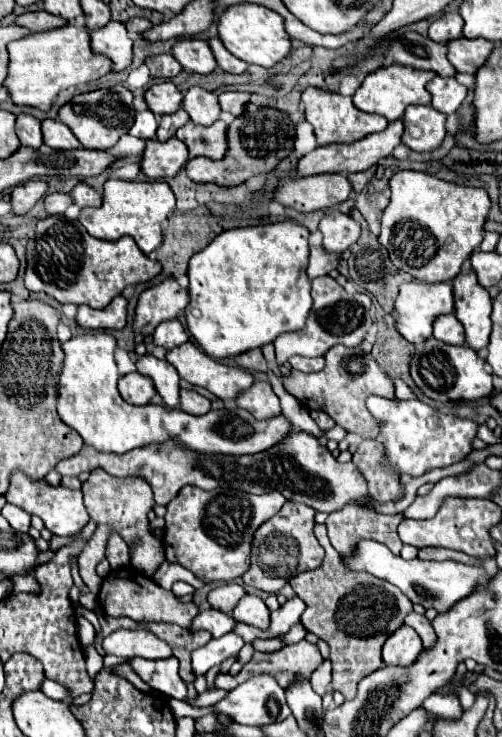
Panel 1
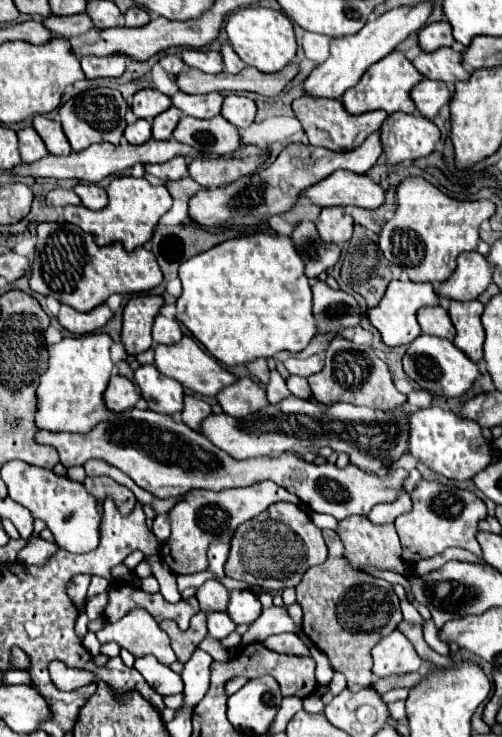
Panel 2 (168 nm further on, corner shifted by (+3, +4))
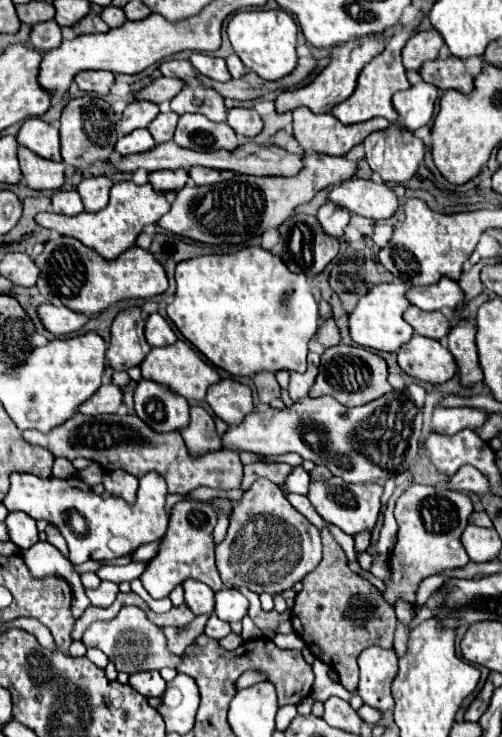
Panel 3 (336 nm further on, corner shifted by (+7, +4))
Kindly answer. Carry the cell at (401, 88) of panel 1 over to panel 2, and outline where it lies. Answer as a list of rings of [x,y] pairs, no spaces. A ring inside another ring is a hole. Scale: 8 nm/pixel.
[[[395,50],[389,56],[385,56],[385,60],[379,60],[377,64],[373,64],[373,68],[369,68],[369,72],[365,72],[365,76],[359,80],[359,84],[355,88],[349,88],[349,92],[343,94],[343,106],[351,114],[363,114],[371,110],[385,110],[387,114],[393,114],[393,112],[413,114],[417,112],[417,108],[415,108],[415,102],[411,100],[411,90],[421,80],[423,80],[423,74],[401,52]]]

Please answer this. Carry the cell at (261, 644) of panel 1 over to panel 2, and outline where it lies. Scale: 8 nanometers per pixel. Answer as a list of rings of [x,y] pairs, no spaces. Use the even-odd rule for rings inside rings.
[[[293,632],[269,636],[263,644],[265,644],[269,650],[283,652],[283,654],[309,654],[309,648],[307,648],[307,646],[303,644],[303,640],[301,640],[297,634],[293,634]]]

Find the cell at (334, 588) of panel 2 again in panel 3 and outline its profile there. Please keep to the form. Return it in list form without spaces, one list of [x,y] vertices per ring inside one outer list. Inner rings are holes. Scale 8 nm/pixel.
[[[329,528],[321,530],[321,540],[323,560],[309,576],[305,576],[303,590],[297,594],[291,610],[291,624],[315,658],[329,664],[339,674],[339,682],[349,692],[355,692],[357,656],[369,646],[393,648],[397,618],[395,610],[381,600],[381,592],[371,582],[347,568],[347,556],[335,542]]]

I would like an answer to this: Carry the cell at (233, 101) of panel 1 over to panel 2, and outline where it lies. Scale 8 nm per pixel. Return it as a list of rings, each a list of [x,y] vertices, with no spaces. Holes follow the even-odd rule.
[[[229,94],[223,100],[221,116],[239,128],[247,128],[255,120],[255,112],[257,112],[257,108],[251,98],[239,96],[239,94]]]

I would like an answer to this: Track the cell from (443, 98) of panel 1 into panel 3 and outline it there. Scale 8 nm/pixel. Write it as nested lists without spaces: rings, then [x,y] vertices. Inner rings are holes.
[[[419,82],[407,90],[397,92],[393,96],[393,108],[399,114],[395,124],[407,132],[427,126],[433,118],[437,94],[439,90],[427,82]]]

